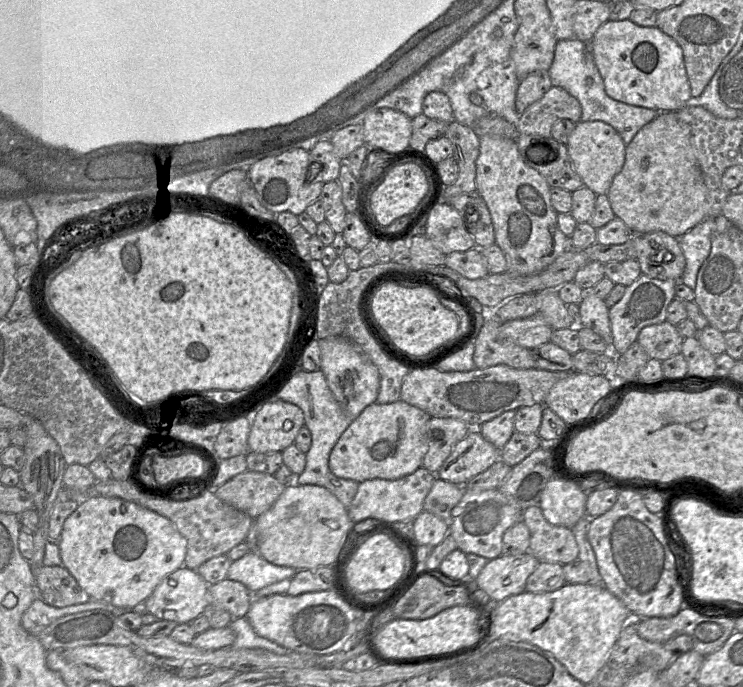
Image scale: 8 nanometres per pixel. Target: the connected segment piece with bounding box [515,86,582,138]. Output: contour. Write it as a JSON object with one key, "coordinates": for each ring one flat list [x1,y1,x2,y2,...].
{"coordinates":[[552,86,541,99,529,105,520,115,516,134,551,137,551,129,558,120,578,123,581,105,576,98,560,87]]}

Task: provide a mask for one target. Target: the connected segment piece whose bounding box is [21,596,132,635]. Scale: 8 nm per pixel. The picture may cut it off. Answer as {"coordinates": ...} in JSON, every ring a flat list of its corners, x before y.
{"coordinates":[[37,596,30,607,24,612,21,620,22,627,29,633,36,635,55,620,70,614,88,610,105,610,116,617,132,609,120,609,108,602,89,600,86,603,67,607,53,607]]}

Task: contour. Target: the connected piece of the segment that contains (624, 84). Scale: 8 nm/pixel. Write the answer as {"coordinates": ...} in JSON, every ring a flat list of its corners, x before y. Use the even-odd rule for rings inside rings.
{"coordinates":[[629,19,608,20,598,28,588,46,603,79,605,92,614,100,663,113,679,111,692,97,683,51,673,38,658,27,641,27]]}

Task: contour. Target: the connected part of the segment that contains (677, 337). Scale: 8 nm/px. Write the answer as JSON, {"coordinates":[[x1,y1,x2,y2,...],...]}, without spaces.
{"coordinates":[[667,320,642,328,637,337,648,356,660,361,681,353,683,341,676,325]]}

